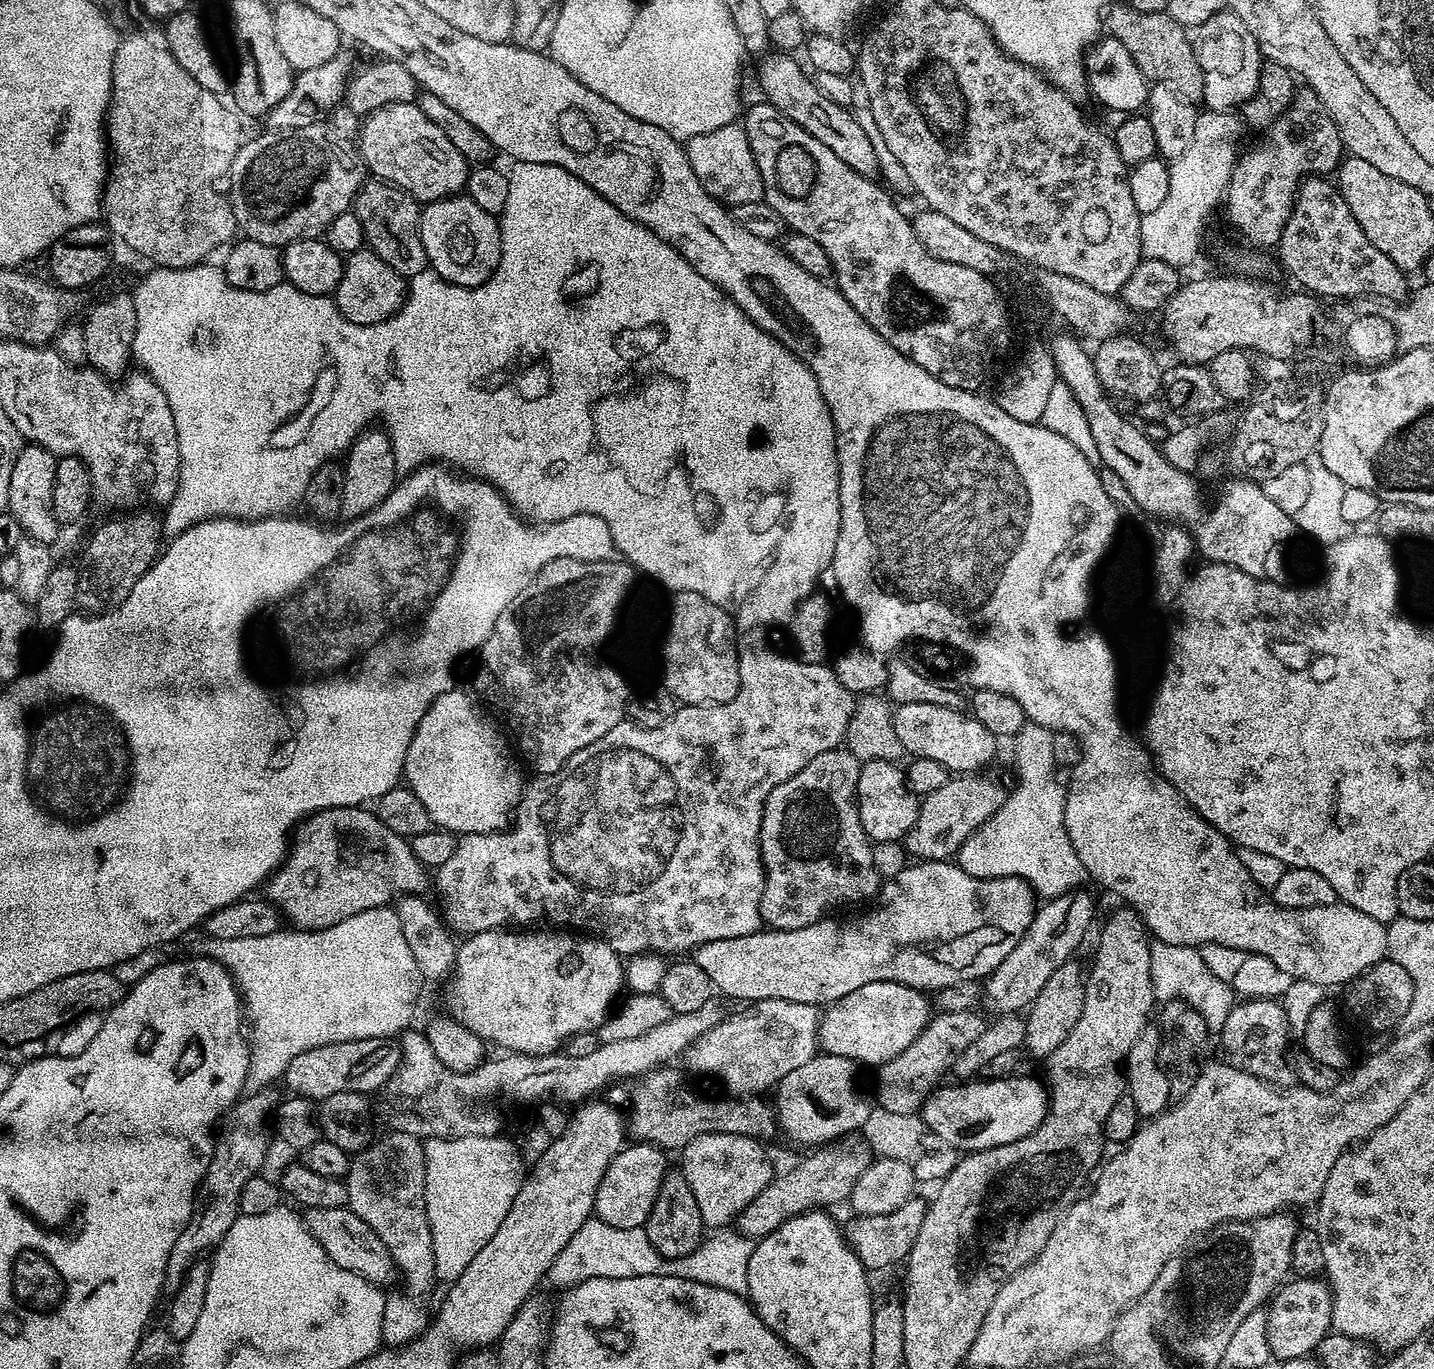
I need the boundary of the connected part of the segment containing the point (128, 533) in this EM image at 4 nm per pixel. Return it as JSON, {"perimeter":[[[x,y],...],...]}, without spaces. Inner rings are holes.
{"perimeter":[[[128,510],[116,514],[113,520],[100,524],[92,532],[84,548],[84,561],[78,564],[79,580],[75,603],[81,609],[95,614],[115,608],[128,595],[133,586],[156,562],[162,543],[162,520],[152,510]]]}

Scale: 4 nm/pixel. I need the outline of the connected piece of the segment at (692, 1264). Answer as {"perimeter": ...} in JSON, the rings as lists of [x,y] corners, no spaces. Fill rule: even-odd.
{"perimeter":[[[592,1216],[562,1248],[546,1278],[548,1282],[558,1285],[558,1288],[565,1288],[596,1277],[630,1278],[658,1274],[718,1286],[732,1293],[747,1293],[750,1255],[753,1254],[755,1241],[732,1228],[721,1229],[711,1236],[701,1241],[690,1255],[680,1259],[666,1259],[654,1250],[643,1228],[618,1228]]]}

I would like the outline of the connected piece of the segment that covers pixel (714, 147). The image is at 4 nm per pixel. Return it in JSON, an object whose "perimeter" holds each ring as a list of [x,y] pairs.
{"perimeter":[[[733,122],[718,130],[710,130],[710,134],[690,138],[686,142],[686,151],[694,174],[698,174],[698,182],[702,182],[706,191],[721,204],[731,206],[764,200],[762,174],[758,162],[754,162],[754,150],[750,150],[750,142],[739,123]]]}

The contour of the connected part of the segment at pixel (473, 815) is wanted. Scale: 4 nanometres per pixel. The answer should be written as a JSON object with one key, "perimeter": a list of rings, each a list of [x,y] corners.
{"perimeter":[[[459,690],[440,695],[418,722],[404,759],[402,776],[407,787],[418,794],[418,802],[426,806],[435,827],[465,836],[507,829],[526,783],[525,777],[520,777],[520,768],[516,765],[507,742],[484,729],[483,722],[476,717],[476,708],[472,705],[471,698]]]}

